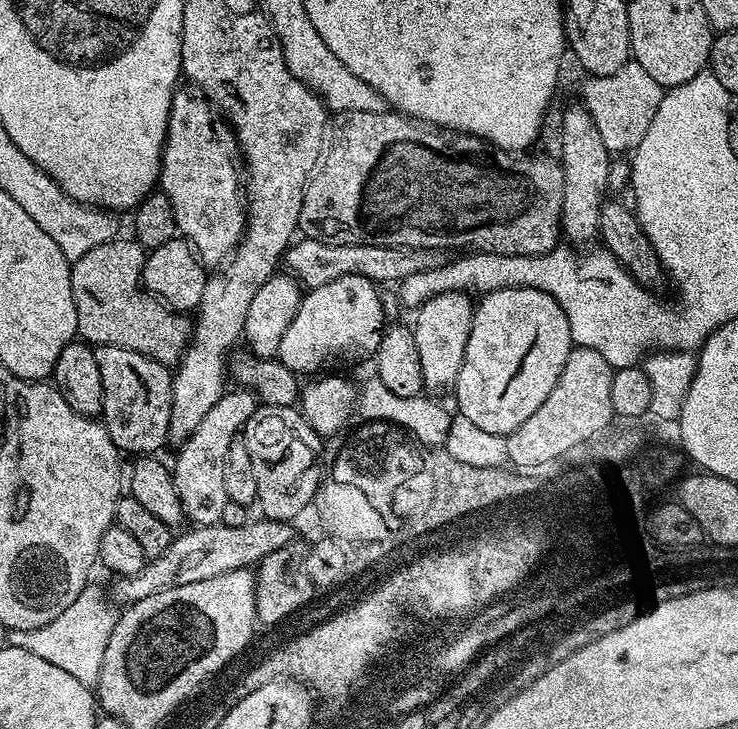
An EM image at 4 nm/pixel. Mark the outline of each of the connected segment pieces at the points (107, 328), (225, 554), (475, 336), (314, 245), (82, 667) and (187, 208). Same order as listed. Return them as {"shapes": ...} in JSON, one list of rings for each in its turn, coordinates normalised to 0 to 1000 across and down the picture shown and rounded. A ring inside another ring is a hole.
{"shapes":[[[[159,326],[138,337],[127,337],[122,348],[111,348],[111,354],[100,358],[98,362],[98,402],[100,403],[100,420],[106,425],[103,453],[107,465],[123,475],[138,472],[165,475],[187,486],[198,486],[217,499],[237,502],[243,499],[245,488],[249,487],[249,479],[255,476],[263,444],[253,432],[234,431],[226,417],[202,403],[192,394],[196,350],[196,342],[191,340],[183,328]]],[[[343,712],[333,722],[306,722],[297,716],[282,716],[275,722],[262,723],[266,724],[262,730],[249,730],[245,735],[243,731],[225,754],[225,760],[205,764],[201,775],[187,782],[187,787],[156,791],[150,797],[150,822],[159,830],[172,831],[192,820],[203,820],[203,815],[220,815],[220,809],[230,809],[236,804],[257,804],[257,798],[295,793],[295,787],[306,787],[324,779],[340,781],[366,760],[371,760],[371,754],[382,754],[397,745],[397,720],[392,715],[351,712]]],[[[692,395],[654,402],[640,429],[640,451],[631,469],[629,495],[621,508],[615,528],[622,569],[630,571],[652,590],[687,599],[696,591],[751,535],[762,502],[776,480],[772,442],[762,431],[762,420],[745,403],[722,395]]],[[[407,326],[385,347],[383,366],[413,396],[442,392],[453,381],[493,379],[515,392],[535,391],[535,384],[573,380],[577,370],[588,370],[604,361],[604,351],[593,340],[541,340],[539,337],[491,337],[489,335],[443,335],[435,329]]],[[[122,798],[111,815],[100,820],[100,827],[73,848],[73,853],[62,853],[62,859],[51,859],[51,864],[15,864],[9,868],[9,882],[19,889],[41,892],[41,897],[51,897],[51,903],[106,930],[106,936],[129,941],[138,919],[138,897],[144,897],[144,881],[149,881],[149,870],[154,870],[159,844],[159,830],[144,822],[142,808],[140,812],[130,798]]],[[[240,119],[230,140],[214,258],[236,283],[240,320],[264,340],[272,362],[298,365],[331,328],[333,311],[325,196],[275,126],[253,119]]]]}

